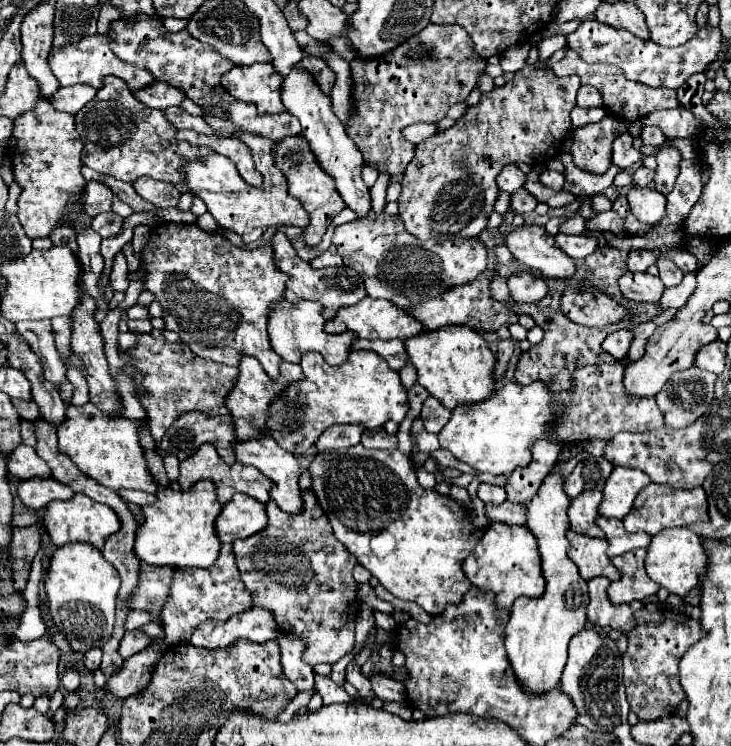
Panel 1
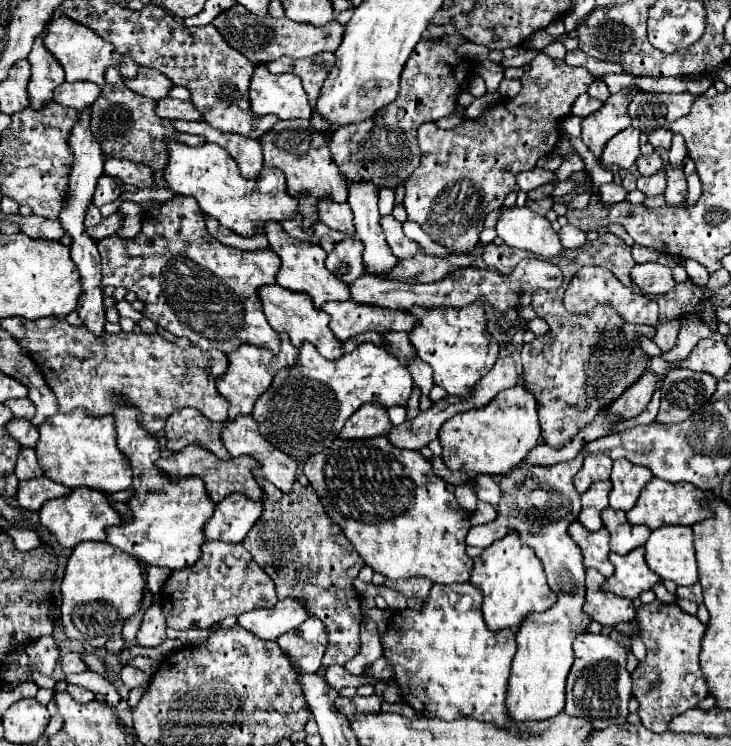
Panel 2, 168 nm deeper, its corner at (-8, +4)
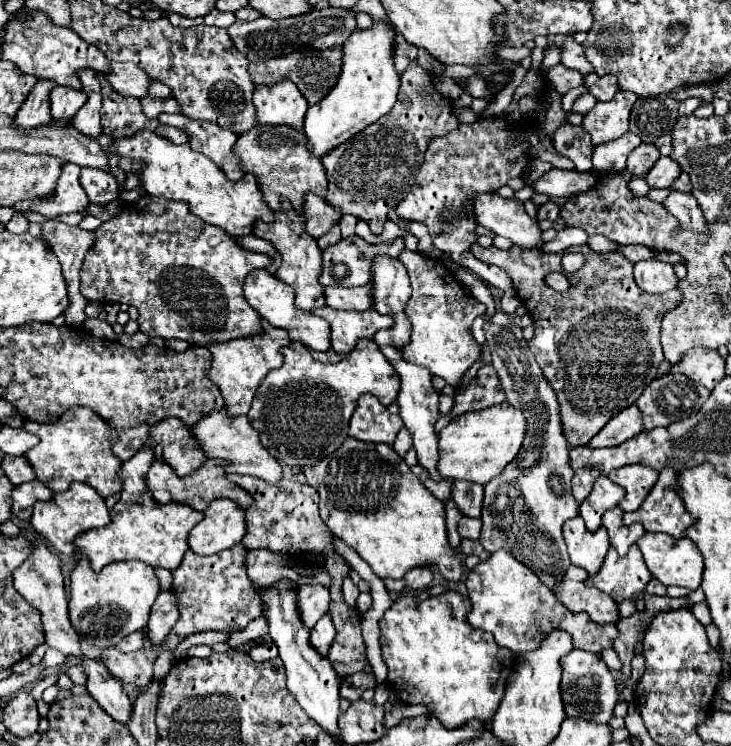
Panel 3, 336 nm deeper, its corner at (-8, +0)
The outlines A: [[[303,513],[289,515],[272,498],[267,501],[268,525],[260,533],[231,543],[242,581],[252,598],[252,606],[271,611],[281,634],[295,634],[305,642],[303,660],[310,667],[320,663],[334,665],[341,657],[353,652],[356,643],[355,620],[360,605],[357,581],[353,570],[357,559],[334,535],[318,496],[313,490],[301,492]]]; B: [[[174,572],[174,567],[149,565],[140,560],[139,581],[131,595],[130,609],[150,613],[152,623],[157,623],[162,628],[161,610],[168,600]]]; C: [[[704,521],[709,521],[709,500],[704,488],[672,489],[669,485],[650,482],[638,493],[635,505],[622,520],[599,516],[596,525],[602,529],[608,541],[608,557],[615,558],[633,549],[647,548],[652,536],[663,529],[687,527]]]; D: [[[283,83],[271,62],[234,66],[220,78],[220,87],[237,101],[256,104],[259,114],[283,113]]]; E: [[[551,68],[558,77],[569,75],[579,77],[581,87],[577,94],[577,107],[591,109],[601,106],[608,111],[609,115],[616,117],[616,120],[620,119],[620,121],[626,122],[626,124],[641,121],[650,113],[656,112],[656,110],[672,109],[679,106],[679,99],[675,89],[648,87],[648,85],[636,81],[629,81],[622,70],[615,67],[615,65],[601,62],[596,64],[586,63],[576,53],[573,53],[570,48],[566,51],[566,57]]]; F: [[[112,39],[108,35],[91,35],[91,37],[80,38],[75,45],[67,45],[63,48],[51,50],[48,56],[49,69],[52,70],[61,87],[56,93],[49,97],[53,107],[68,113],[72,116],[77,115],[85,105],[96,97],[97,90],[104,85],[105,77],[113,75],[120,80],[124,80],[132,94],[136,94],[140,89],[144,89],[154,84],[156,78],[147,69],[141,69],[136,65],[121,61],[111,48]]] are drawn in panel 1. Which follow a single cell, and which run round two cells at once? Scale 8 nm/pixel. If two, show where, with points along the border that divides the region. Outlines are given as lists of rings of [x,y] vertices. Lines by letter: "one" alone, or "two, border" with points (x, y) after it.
A: one
B: one
C: two, border (621, 520), (623, 526), (630, 532), (645, 531), (651, 536)
D: one
E: two, border (581, 85), (586, 84), (594, 87), (602, 99), (601, 105)
F: two, border (61, 87), (84, 83), (89, 84), (96, 90)

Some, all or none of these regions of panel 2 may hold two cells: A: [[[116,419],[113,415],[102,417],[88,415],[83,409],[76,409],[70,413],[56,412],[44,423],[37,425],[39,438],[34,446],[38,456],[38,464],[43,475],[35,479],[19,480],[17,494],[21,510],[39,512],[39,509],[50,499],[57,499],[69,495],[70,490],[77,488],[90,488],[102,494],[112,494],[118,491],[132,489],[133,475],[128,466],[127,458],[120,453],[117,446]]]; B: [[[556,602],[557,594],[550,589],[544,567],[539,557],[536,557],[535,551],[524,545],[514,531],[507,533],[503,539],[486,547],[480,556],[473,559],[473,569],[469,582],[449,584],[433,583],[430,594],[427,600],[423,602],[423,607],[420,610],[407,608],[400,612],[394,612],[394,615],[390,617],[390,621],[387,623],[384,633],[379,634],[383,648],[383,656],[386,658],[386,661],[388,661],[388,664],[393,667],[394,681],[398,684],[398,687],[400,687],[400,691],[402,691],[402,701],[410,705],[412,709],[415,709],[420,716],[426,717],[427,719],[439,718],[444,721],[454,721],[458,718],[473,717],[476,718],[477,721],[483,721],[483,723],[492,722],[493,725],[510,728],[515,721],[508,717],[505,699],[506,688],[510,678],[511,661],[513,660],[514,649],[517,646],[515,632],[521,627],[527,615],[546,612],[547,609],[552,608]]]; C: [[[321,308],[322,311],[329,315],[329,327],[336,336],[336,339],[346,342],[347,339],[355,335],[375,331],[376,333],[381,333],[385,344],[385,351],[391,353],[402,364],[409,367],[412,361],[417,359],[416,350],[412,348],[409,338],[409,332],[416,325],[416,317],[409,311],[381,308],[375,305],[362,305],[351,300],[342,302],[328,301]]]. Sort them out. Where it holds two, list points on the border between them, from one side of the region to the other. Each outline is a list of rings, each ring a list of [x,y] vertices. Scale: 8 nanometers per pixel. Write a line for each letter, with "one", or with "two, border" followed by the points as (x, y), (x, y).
A: two, border (43, 473), (51, 480), (60, 482), (70, 489)
B: two, border (469, 582), (482, 596), (480, 609), (485, 624), (495, 631), (510, 628), (514, 632)
C: two, border (408, 333), (390, 330), (381, 334)

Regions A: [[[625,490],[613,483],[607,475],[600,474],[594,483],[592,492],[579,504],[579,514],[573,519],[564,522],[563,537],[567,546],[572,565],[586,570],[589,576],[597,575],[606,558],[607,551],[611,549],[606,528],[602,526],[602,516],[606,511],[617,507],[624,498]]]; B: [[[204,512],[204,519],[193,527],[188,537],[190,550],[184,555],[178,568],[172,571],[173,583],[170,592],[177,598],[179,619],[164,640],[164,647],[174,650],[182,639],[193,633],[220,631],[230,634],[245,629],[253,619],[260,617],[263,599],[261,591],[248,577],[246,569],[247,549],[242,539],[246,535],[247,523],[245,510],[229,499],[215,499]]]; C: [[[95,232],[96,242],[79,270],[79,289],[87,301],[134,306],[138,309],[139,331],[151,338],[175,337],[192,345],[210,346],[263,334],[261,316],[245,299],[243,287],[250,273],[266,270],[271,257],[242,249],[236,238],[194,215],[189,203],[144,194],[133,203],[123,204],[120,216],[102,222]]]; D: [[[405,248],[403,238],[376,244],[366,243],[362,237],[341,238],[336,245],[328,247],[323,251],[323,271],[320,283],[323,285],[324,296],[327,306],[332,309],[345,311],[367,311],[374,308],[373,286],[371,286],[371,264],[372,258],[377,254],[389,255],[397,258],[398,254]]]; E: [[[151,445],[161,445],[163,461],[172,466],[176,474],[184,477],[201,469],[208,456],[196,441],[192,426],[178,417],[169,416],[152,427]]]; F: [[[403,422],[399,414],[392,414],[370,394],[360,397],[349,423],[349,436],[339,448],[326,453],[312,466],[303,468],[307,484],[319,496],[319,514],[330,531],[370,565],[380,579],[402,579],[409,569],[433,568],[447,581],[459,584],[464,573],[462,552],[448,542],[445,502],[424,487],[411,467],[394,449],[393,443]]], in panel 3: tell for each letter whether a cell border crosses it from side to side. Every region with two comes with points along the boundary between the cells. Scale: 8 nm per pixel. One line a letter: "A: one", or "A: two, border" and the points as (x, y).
A: two, border (579, 513), (583, 523), (590, 531), (594, 531), (601, 526)
B: two, border (240, 542), (237, 542), (230, 548), (211, 554), (199, 554), (190, 550)
C: one
D: two, border (370, 283), (368, 282), (360, 286), (327, 286), (325, 288)
E: one
F: two, border (349, 436), (368, 442), (385, 442), (392, 445)

